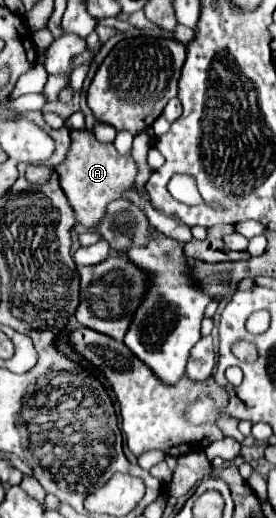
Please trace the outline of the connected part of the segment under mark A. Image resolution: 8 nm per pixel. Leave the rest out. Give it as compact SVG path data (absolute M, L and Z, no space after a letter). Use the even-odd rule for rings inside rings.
M77 129L71 131L71 147L65 161L55 171L69 205L77 213L77 223L89 229L101 223L111 201L121 199L123 193L133 187L137 177L137 161L131 155L119 155L113 143L101 143L91 131Z

